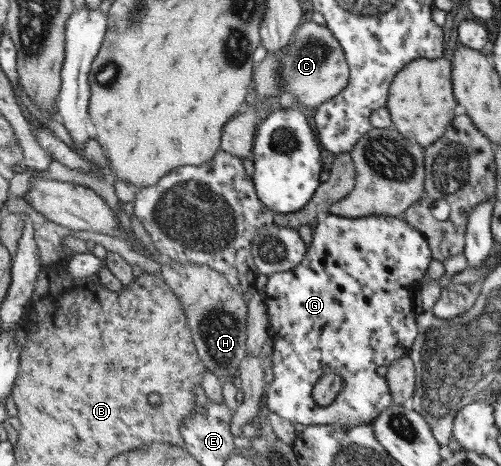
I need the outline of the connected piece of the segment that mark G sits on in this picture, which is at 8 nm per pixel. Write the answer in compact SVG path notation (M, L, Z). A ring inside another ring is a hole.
M333 213L321 216L314 224L312 242L301 265L295 269L268 276L266 302L268 303L271 321L269 333L274 343L274 352L271 355L271 368L274 372L274 379L272 383L266 386L265 399L265 405L269 412L281 415L284 419L289 419L289 421L305 425L306 427L339 426L343 430L347 430L364 424L371 424L383 411L389 409L393 405L394 399L384 370L391 363L411 355L419 331L417 324L419 316L413 309L413 295L419 289L419 281L425 277L425 273L427 273L427 269L431 265L431 259L433 259L433 252L427 236L419 228L409 224L403 216L375 214L357 218L335 215ZM329 373L343 376L345 378L345 387L343 387L343 391L339 393L339 397L331 405L321 407L321 405L317 405L316 399L313 397L313 388L321 380L321 377Z

